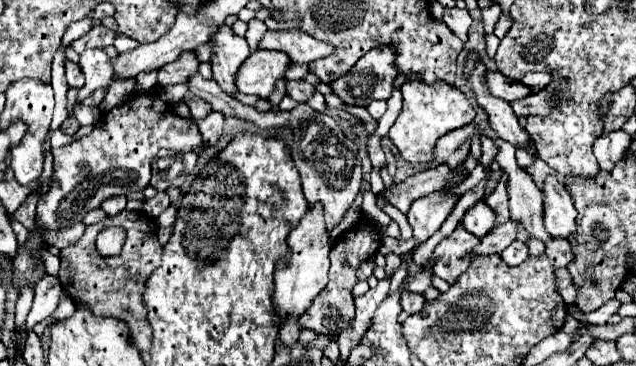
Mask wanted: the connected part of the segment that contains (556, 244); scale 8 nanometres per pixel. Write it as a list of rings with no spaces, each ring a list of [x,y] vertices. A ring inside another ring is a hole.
[[[554,239],[546,245],[546,255],[550,257],[550,263],[554,269],[562,269],[568,267],[568,263],[572,263],[572,249],[570,249],[570,241],[568,239]]]

